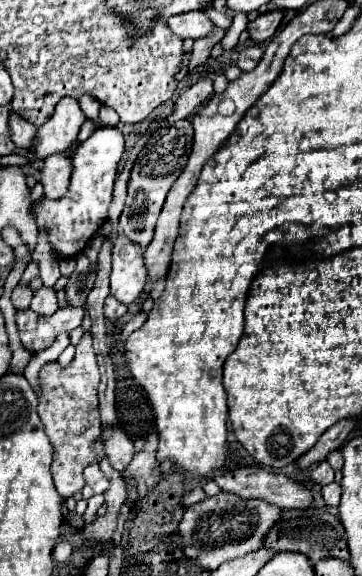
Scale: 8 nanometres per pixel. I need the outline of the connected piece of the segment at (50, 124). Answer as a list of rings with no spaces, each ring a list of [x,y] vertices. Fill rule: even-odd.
[[[63,98],[55,114],[37,130],[33,150],[39,160],[55,154],[65,152],[77,142],[77,134],[85,122],[85,114],[81,112],[75,98]]]

